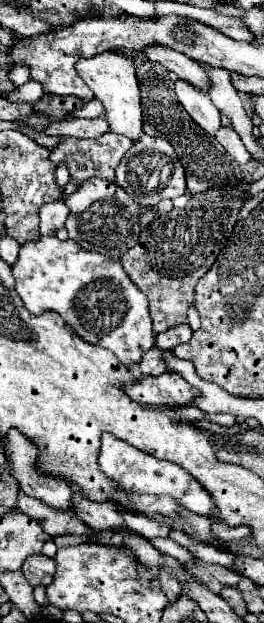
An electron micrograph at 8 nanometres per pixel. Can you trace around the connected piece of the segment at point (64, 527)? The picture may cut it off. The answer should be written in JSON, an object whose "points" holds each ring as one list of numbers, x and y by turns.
{"points":[[20,494,18,496,18,504,16,508,24,514,28,514,30,518,38,520,42,524,42,528,50,534,50,536,56,536,56,534,86,534,86,532,92,532,88,526,84,526,84,522,80,522,76,516,72,514,66,514,66,512,60,512,60,510,54,510,50,506,46,506,44,502,36,500,36,498,30,498,26,494]]}

